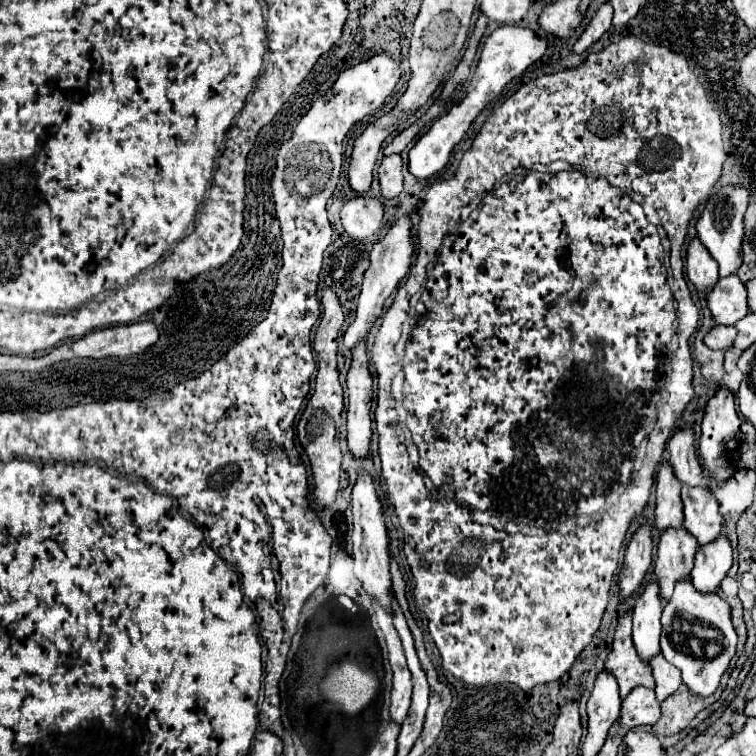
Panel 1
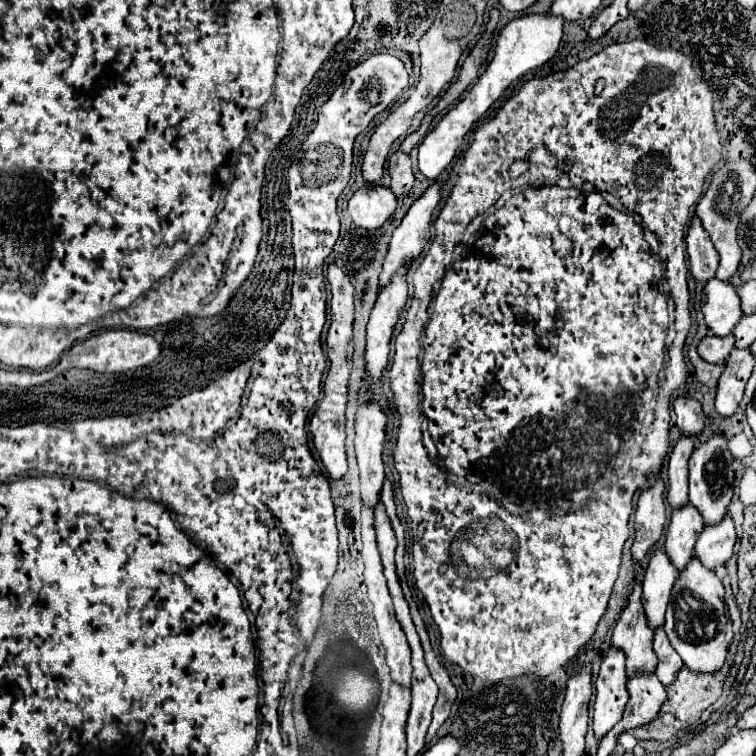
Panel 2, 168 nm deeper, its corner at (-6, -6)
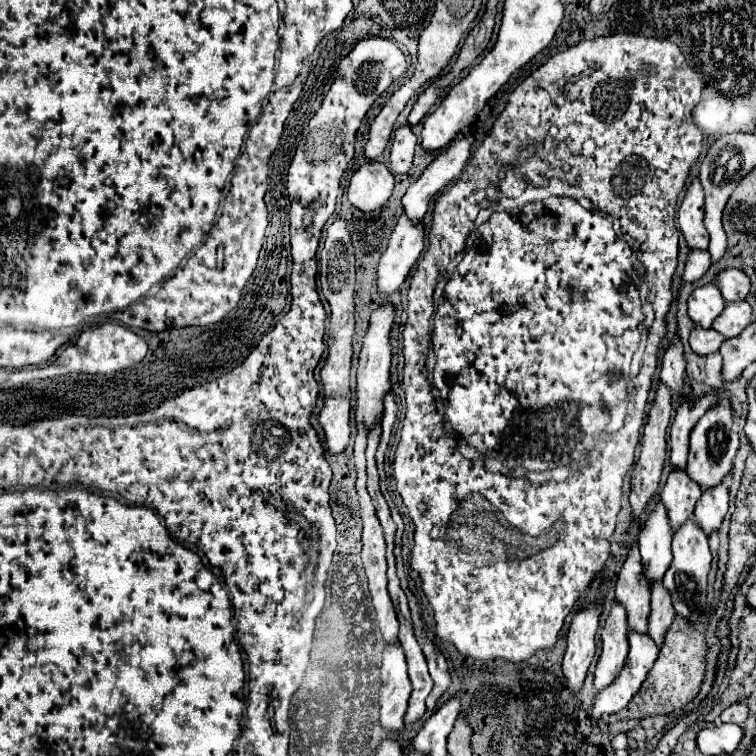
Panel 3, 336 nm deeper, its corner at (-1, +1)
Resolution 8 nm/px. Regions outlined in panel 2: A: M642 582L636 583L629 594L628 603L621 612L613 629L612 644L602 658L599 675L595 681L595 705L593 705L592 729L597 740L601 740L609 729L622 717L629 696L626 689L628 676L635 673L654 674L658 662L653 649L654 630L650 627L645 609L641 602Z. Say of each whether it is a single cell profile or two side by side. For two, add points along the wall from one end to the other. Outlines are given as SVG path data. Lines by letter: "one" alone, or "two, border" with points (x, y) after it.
A: two, border (611, 644), (615, 644), (624, 653), (626, 673), (628, 675)

